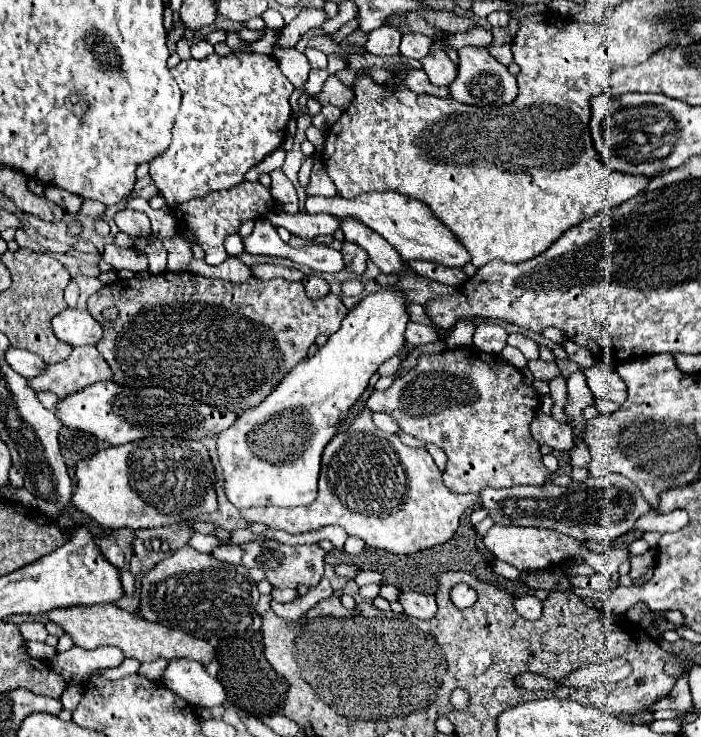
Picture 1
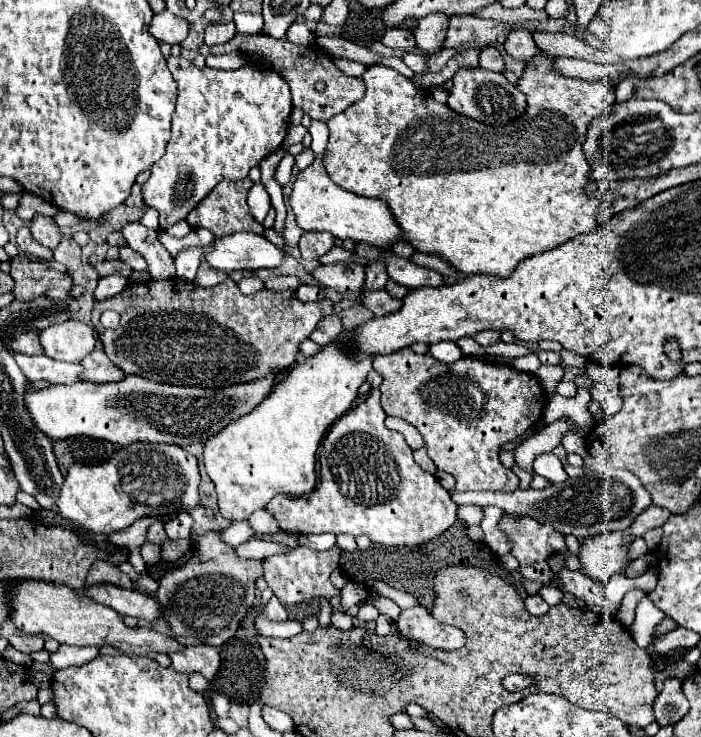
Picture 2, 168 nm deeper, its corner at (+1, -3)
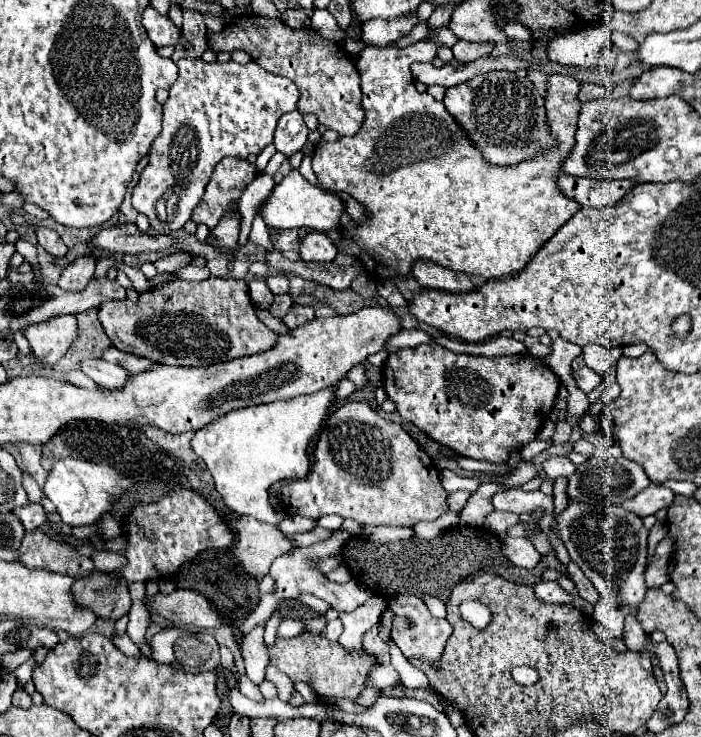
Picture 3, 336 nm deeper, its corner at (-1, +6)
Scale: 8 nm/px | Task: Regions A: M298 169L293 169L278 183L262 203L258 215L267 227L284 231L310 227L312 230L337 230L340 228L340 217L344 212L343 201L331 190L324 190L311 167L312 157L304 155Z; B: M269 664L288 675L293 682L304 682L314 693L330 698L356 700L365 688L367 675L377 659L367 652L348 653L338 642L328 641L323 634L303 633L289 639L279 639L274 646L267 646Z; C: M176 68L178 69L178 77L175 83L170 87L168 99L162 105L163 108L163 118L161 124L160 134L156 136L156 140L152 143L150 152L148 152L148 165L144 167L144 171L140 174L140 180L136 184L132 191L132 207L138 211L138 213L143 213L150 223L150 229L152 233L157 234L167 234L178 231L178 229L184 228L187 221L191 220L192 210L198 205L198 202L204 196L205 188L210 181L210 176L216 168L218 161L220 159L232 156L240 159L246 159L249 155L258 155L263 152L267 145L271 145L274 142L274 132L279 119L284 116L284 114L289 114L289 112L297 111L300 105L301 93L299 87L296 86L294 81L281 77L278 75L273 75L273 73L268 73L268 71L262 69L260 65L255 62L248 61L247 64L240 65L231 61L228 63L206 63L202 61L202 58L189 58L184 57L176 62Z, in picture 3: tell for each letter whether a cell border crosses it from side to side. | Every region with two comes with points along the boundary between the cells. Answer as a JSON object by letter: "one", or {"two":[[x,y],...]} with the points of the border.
{"A":{"two":[[298,169],[308,181],[321,187]]},"B":"one","C":"one"}

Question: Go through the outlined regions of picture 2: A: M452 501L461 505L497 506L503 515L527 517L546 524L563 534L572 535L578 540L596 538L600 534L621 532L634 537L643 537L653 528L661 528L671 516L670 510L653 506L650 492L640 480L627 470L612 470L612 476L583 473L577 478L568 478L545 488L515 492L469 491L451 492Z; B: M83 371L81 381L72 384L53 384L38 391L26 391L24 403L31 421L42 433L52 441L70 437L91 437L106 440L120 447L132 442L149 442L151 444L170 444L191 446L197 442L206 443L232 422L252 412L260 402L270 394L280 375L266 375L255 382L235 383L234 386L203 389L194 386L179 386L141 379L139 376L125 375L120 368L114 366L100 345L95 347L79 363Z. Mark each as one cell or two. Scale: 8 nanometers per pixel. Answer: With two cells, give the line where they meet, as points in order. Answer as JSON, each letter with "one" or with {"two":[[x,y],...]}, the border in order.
{"A":{"two":[[652,505],[650,504],[631,523],[626,532]]},"B":{"two":[[125,375],[113,382],[82,380]]}}

